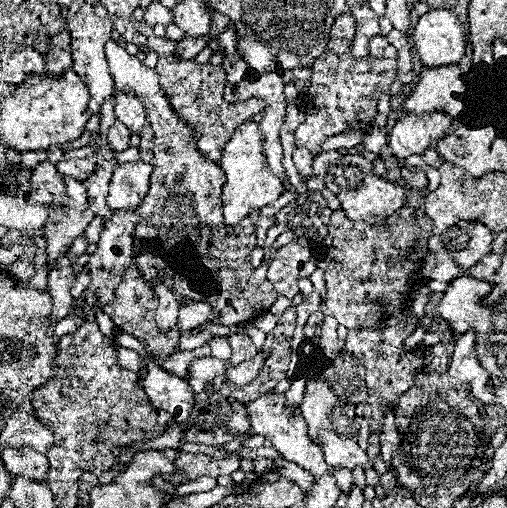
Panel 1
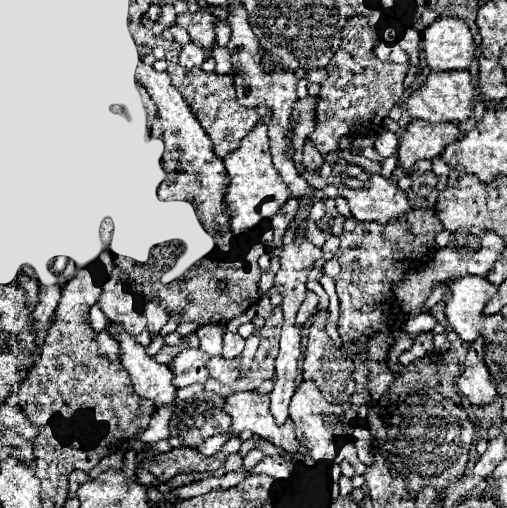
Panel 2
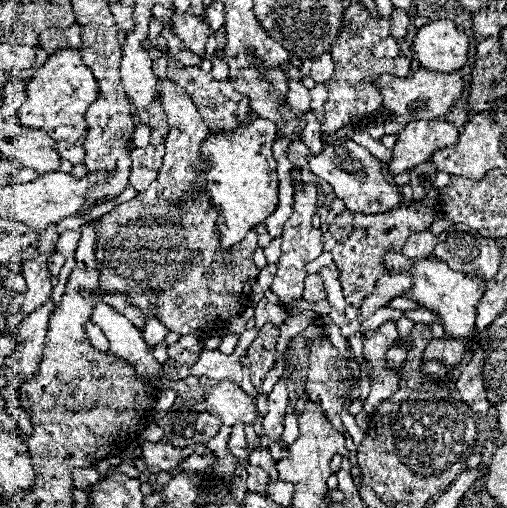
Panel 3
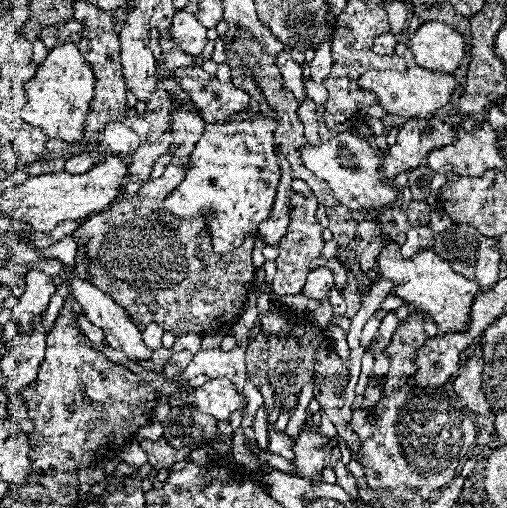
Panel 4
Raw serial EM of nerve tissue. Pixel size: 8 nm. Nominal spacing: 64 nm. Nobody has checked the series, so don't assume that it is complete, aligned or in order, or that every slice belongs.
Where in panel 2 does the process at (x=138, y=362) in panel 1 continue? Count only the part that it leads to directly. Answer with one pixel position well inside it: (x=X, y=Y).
(x=110, y=348)

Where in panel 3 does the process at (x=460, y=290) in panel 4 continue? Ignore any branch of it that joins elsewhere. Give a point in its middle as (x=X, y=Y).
(x=452, y=295)

